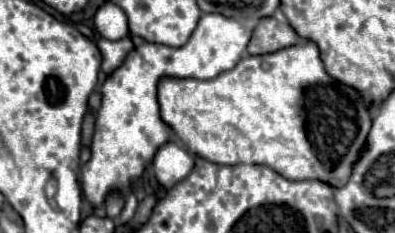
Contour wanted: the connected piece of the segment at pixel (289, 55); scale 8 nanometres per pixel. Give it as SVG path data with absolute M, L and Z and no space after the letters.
M314 42L294 44L262 56L244 56L232 70L212 80L162 78L158 98L162 120L172 128L176 140L196 156L226 166L262 164L288 180L312 178L332 188L344 186L352 176L352 166L366 150L368 130L372 126L372 108L358 90L338 84L338 80L324 70L320 50Z

